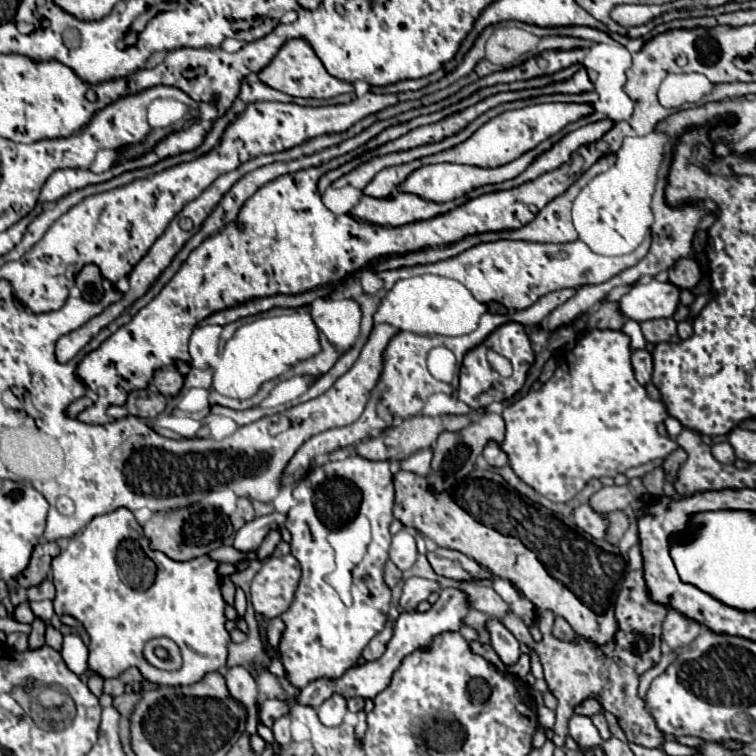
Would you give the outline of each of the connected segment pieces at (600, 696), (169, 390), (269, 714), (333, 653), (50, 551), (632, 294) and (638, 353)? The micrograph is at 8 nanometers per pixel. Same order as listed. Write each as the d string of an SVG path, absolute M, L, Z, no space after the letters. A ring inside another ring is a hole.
M632 570L628 574L628 580L624 580L622 590L618 592L616 604L614 604L614 616L618 622L618 630L614 634L614 640L598 646L596 642L576 636L572 642L562 642L560 638L554 638L554 614L550 610L544 610L538 614L538 628L542 632L542 640L536 642L528 628L522 626L520 618L514 618L514 614L506 614L502 624L518 638L518 642L526 644L530 650L534 650L542 662L544 668L544 680L548 684L548 690L558 698L556 708L556 724L554 724L554 746L562 748L564 738L568 736L568 720L572 716L572 708L586 698L596 698L606 712L612 712L618 718L620 728L624 730L626 738L634 744L640 744L644 748L662 748L664 746L664 734L654 726L654 718L650 710L646 710L644 698L638 696L638 684L640 676L648 672L652 666L660 662L662 656L662 622L668 614L668 606L658 606L650 598L650 590L646 590L646 580L642 570Z
M158 370L154 374L154 386L164 396L176 396L182 390L182 376L176 370Z
M272 698L272 700L262 700L262 702L260 702L258 720L264 722L266 726L272 726L276 718L288 716L286 710L290 710L290 706L286 706L286 702L274 702L274 698Z
M350 456L344 460L326 462L312 470L292 492L296 504L288 512L286 528L292 534L292 554L302 566L302 580L296 588L290 608L280 616L284 632L280 638L280 656L286 670L286 680L304 688L318 678L340 678L348 668L356 664L364 646L384 630L390 610L390 588L384 584L382 566L388 560L390 532L388 526L394 520L394 482L390 462L366 460L362 456ZM356 514L364 514L370 522L370 542L362 560L354 566L352 596L354 602L346 606L336 590L324 580L330 572L332 546L328 534L350 524Z
M40 542L34 548L34 554L30 558L30 566L26 566L26 570L18 576L18 586L30 588L30 586L40 584L46 578L46 574L50 570L50 562L58 552L60 552L60 548L56 542Z
M652 278L646 284L636 284L626 296L620 298L620 310L626 318L636 322L652 318L670 318L678 310L680 290L672 282Z
M634 350L632 352L632 366L634 366L634 374L636 380L646 386L652 380L652 354L648 350Z

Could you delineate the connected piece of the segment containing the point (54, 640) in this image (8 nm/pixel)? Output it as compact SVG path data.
M52 624L46 626L46 644L52 646L52 648L60 648L62 646L62 634Z

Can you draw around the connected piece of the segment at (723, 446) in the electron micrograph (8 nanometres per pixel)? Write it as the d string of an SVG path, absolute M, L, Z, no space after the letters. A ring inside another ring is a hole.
M720 442L720 444L714 444L712 446L712 454L718 462L722 464L734 464L736 460L736 454L734 454L734 448L730 446L730 442Z

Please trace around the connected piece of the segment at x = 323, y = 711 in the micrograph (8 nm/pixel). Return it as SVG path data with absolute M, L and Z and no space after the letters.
M334 694L316 712L324 726L340 726L342 718L346 714L346 700L340 694Z

